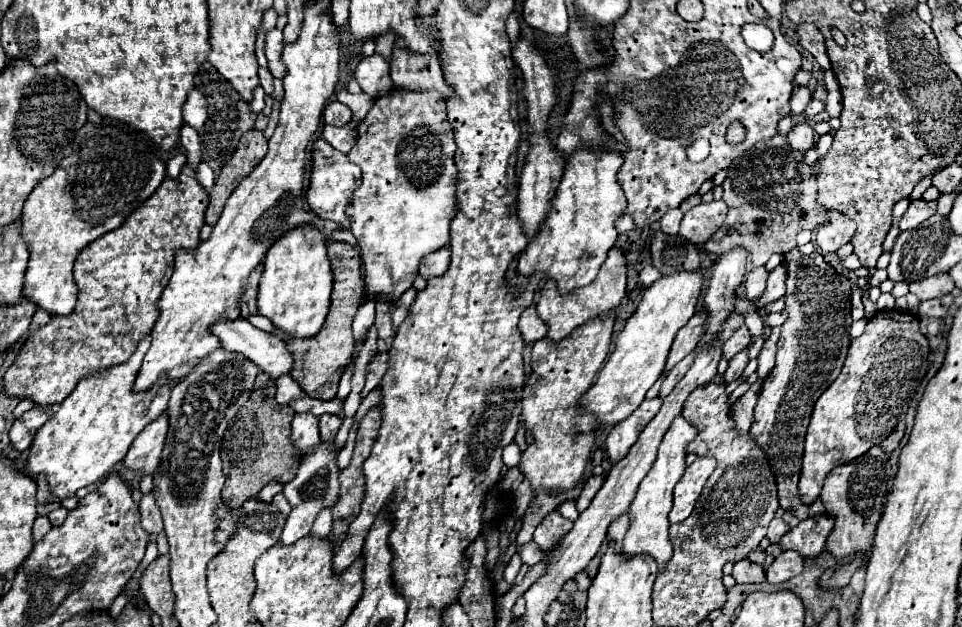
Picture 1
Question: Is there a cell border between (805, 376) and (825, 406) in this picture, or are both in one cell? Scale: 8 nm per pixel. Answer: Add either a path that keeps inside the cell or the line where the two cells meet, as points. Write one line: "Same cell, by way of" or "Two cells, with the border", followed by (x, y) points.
Two cells, with the border (799, 481), (805, 449), (805, 436), (814, 405), (820, 398), (820, 395), (839, 377), (848, 349), (850, 348), (851, 339)

